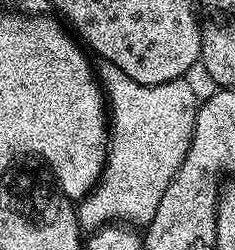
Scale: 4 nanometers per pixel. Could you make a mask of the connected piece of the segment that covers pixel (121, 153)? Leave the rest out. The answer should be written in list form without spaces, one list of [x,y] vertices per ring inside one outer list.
[[[105,62],[98,64],[97,78],[109,108],[109,142],[103,176],[95,188],[77,203],[79,226],[87,233],[120,221],[127,225],[146,225],[150,222],[161,204],[165,189],[169,188],[169,183],[173,181],[174,174],[189,152],[197,110],[195,91],[187,84],[186,78],[174,79],[161,85],[141,85],[133,81],[133,77],[125,77],[117,65]]]

